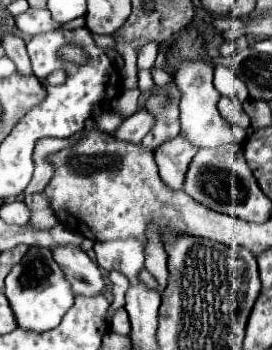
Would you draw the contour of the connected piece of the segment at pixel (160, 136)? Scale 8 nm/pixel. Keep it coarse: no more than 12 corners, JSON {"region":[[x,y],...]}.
{"region":[[149,96],[145,110],[155,114],[157,126],[143,140],[155,150],[179,136],[177,102]]}

